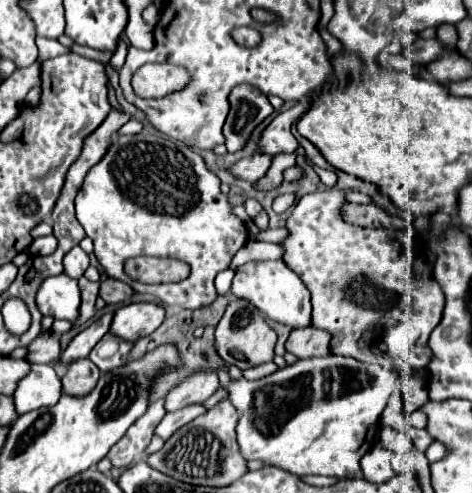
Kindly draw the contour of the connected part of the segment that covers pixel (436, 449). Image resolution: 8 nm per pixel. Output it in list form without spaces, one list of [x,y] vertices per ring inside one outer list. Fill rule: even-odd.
[[[435,441],[433,445],[429,445],[429,449],[425,451],[425,455],[427,455],[429,463],[435,463],[435,461],[439,461],[439,459],[443,459],[447,455],[447,447],[441,441]]]

